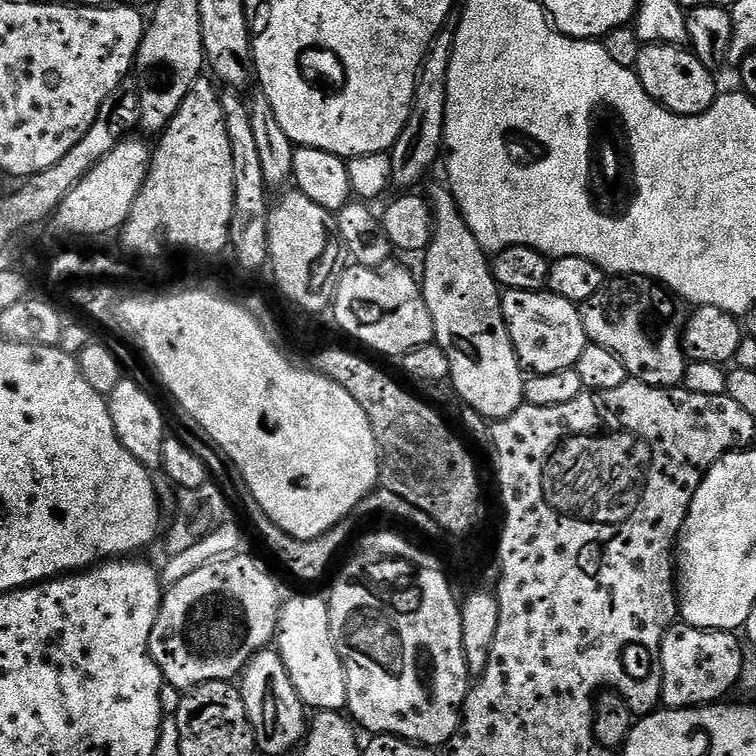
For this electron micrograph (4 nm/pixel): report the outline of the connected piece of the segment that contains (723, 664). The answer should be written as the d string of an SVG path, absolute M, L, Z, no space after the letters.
M677 622L669 628L667 634L662 638L662 646L660 647L660 661L662 662L662 694L660 695L663 707L665 709L670 708L698 708L706 704L715 704L717 702L723 701L724 696L732 687L739 685L741 683L744 666L746 663L746 657L744 657L745 645L742 643L740 645L739 635L736 632L715 632L713 628L695 628L689 624L683 622Z

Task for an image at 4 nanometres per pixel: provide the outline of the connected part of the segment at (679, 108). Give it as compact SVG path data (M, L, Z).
M662 43L643 45L638 54L638 62L634 71L642 82L646 94L650 94L650 98L654 98L657 104L661 104L663 108L679 116L701 116L702 113L710 110L710 106L716 101L718 95L716 80L712 77L715 76L713 69L706 67L696 57L695 51L689 50L684 46Z

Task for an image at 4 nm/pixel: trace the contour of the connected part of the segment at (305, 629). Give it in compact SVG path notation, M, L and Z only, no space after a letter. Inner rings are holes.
M323 595L285 599L276 630L275 651L280 653L286 666L286 674L290 674L290 682L294 690L298 690L298 698L305 709L316 712L344 712L348 707L346 670L330 634L327 599Z

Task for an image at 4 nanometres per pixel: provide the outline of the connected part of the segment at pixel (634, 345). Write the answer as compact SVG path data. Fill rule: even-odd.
M620 274L609 279L580 308L582 326L589 341L606 350L610 350L626 366L629 377L641 380L655 388L675 388L683 385L686 367L686 349L684 346L684 326L686 312L683 312L681 301L669 292L663 284L648 279L647 276Z

